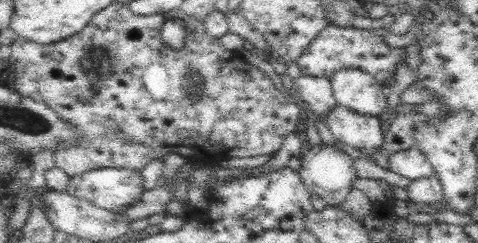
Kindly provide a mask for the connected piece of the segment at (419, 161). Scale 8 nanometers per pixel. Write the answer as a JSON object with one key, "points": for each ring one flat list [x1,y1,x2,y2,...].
{"points":[[416,146,391,154,388,158,388,170,415,181,435,174,432,165]]}

